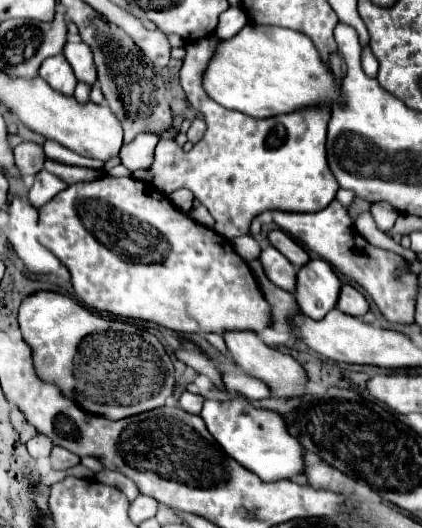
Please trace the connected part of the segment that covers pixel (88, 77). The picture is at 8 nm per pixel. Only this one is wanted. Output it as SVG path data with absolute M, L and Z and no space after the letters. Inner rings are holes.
M67 43L63 49L63 55L69 61L69 65L73 67L79 81L83 81L87 85L95 83L97 73L95 73L93 53L85 43Z

